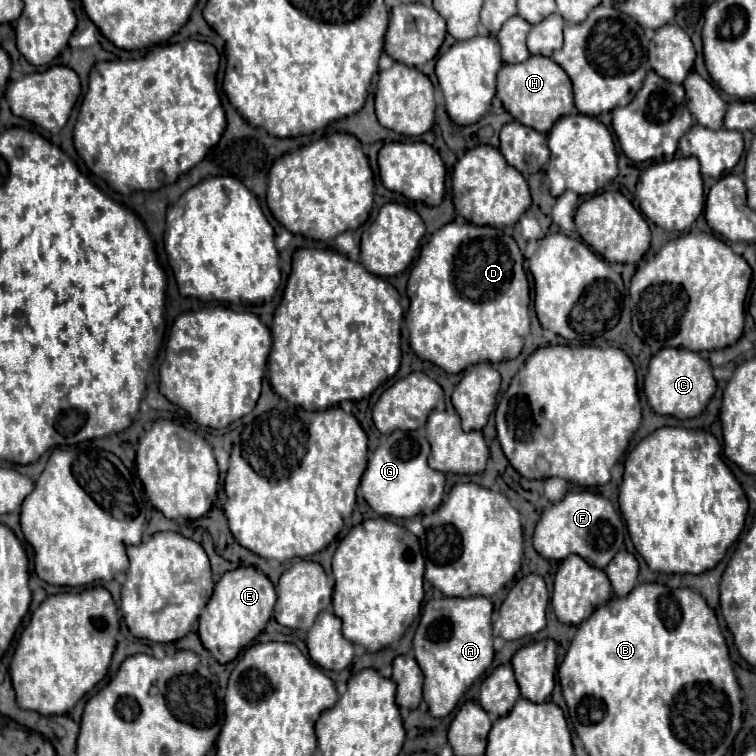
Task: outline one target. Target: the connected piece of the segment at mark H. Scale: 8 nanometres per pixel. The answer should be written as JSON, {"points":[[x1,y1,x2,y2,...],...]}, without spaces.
{"points":[[532,55,524,63,516,65,502,65,498,71,498,99,518,123,524,123,540,133,548,133,556,119,574,111,572,83,566,71,542,55]]}

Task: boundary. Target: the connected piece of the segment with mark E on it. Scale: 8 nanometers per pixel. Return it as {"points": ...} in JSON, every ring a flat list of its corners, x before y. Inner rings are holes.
{"points":[[238,567,224,573,198,619,198,635,202,645,218,663,226,665,234,661,238,653,248,647,260,631,264,631,266,623,272,617,274,603,276,591,264,573,256,571,254,567]]}

